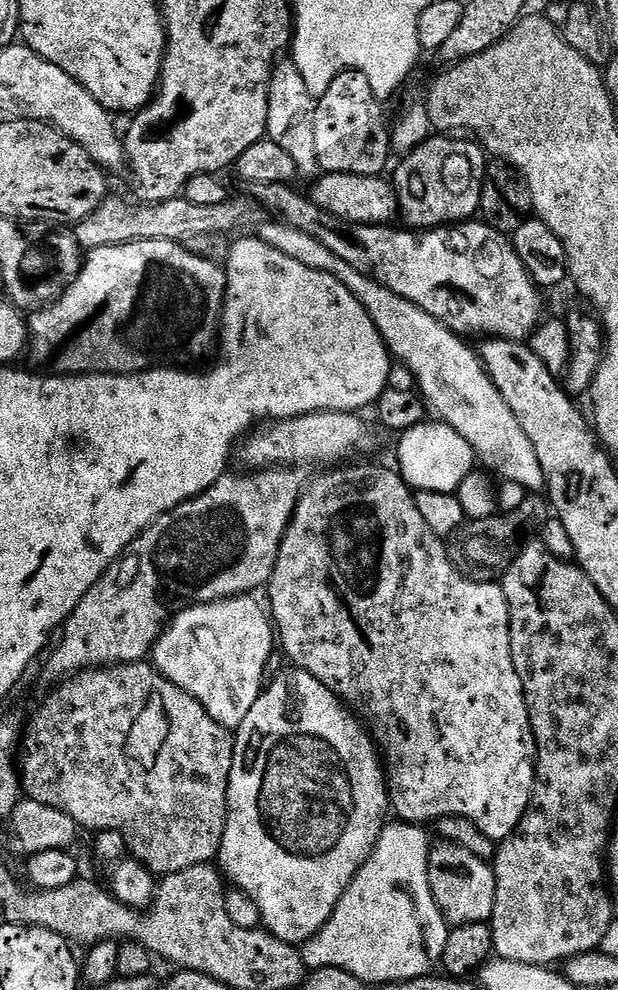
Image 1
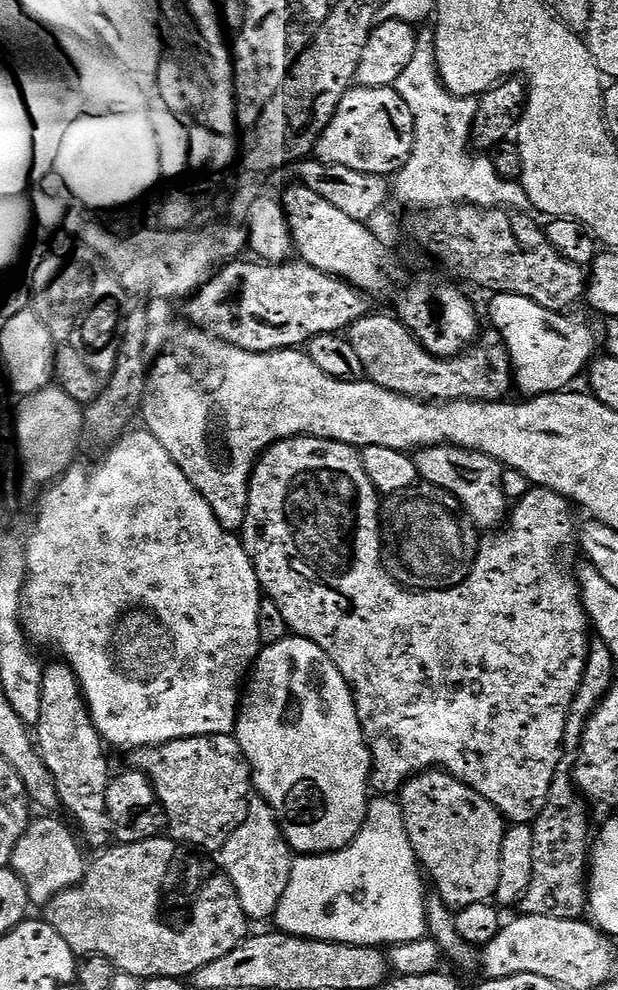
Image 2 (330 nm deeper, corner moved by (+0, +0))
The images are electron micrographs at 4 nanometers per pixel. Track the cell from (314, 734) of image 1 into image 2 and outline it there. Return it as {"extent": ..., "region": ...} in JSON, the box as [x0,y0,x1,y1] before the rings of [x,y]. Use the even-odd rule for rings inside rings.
{"extent":[234,634,372,853],"region":[[[288,634],[285,640],[261,651],[242,696],[234,735],[252,768],[255,791],[272,807],[293,853],[337,852],[360,833],[370,803],[372,754],[364,739],[352,688],[318,645],[303,636]]]}

